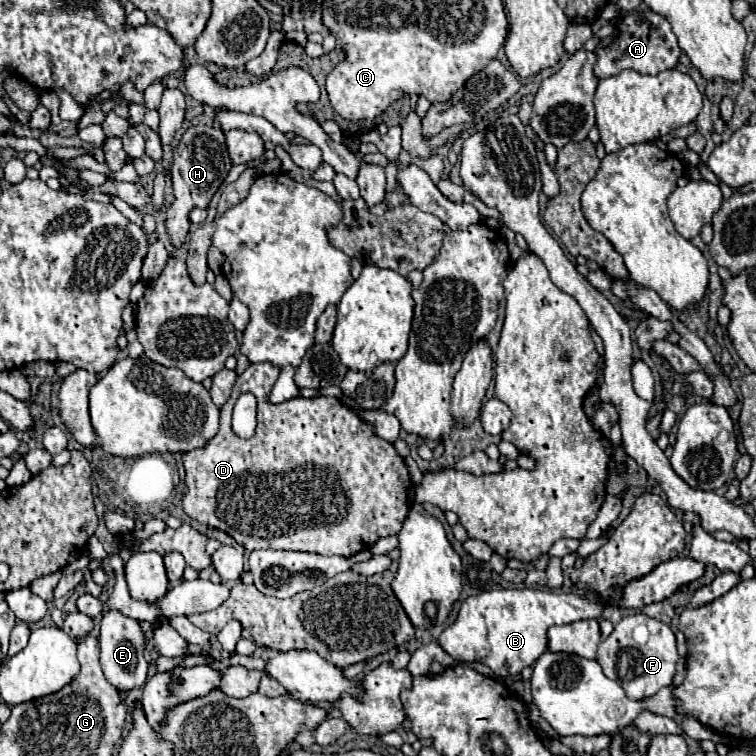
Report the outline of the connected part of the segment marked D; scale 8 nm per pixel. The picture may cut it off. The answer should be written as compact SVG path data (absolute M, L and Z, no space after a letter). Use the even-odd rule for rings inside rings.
M270 362L250 364L246 368L246 372L238 376L238 380L236 380L236 384L232 388L230 398L220 408L220 430L218 430L218 434L210 440L210 444L206 448L198 448L198 450L182 454L184 468L186 468L186 480L184 482L188 486L188 492L184 494L184 500L182 500L184 512L192 520L196 520L200 524L206 524L206 526L212 526L216 530L226 532L228 536L232 536L246 550L256 550L256 548L274 548L276 550L276 548L280 548L280 550L312 552L312 554L322 554L322 556L346 556L346 558L350 558L350 556L358 554L360 550L364 550L364 546L368 550L378 538L384 538L384 536L390 536L390 534L398 534L400 528L402 528L402 522L404 522L404 518L408 514L408 510L414 504L414 484L412 484L412 480L408 476L408 468L406 468L404 460L396 454L394 446L390 442L382 440L380 436L376 436L376 432L372 430L372 426L366 424L366 422L362 422L360 416L354 410L350 410L344 402L340 402L338 398L326 398L326 396L302 398L302 396L296 396L296 398L292 398L288 402L282 402L282 404L268 404L266 396L270 394L272 386L274 386L274 382L278 378L278 372L280 372L280 368L276 364L270 364ZM242 392L252 392L258 398L258 430L248 440L238 438L232 432L232 428L230 428L232 406L234 406L236 398Z

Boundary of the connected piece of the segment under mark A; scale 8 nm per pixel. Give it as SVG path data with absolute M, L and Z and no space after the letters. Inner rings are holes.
M634 10L624 14L618 24L614 26L614 32L608 38L602 38L594 50L598 56L594 64L594 76L598 80L606 80L610 76L616 76L624 70L636 70L640 74L658 74L670 68L676 68L678 56L680 56L678 40L664 16L658 16L652 10Z

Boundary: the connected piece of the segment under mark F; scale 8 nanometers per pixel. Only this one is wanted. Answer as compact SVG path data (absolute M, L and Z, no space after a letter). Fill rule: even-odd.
M646 614L626 616L616 624L614 632L600 642L596 660L608 678L618 680L622 684L630 700L644 700L648 696L654 696L660 688L672 684L676 674L676 662L678 662L676 636L664 622L654 620ZM638 628L646 628L648 632L646 640L636 638Z

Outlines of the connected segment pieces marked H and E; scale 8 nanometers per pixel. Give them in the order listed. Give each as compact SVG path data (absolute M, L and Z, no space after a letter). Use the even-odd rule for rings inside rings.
M190 126L182 138L180 144L174 152L174 164L172 164L172 188L174 188L174 204L166 208L168 214L168 234L172 238L172 244L178 248L184 244L186 234L188 234L188 214L194 206L206 208L208 202L212 200L214 192L218 186L226 180L232 162L224 144L224 132L214 126Z
M106 610L102 614L102 624L100 624L100 664L102 664L104 676L120 692L128 692L132 688L138 688L138 686L146 684L148 662L144 660L144 632L142 632L138 620L122 616L122 612L114 612L114 610Z

